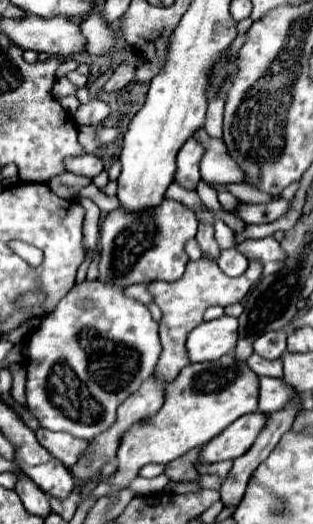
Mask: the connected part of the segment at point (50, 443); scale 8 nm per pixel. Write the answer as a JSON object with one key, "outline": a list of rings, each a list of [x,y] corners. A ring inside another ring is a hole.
{"outline":[[[37,429],[35,431],[37,441],[59,461],[65,463],[65,467],[73,467],[79,457],[87,451],[89,441],[67,435],[67,433],[57,433],[57,431],[49,431],[49,429]]]}

